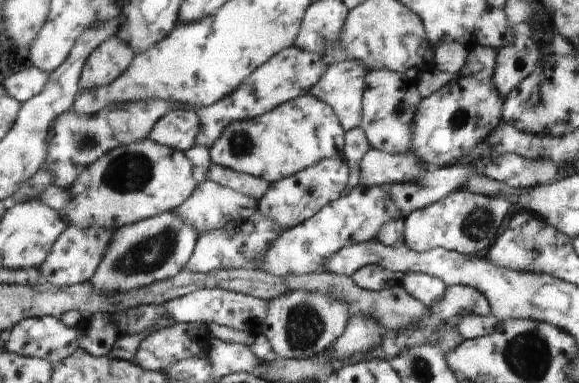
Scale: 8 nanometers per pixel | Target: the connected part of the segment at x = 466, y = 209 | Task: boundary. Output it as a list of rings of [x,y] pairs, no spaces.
[[[465,190],[454,191],[429,207],[412,211],[404,221],[404,241],[412,251],[420,253],[442,248],[474,256],[474,253],[486,251],[494,245],[494,237],[498,235],[510,207],[512,205],[506,197],[474,194]]]

